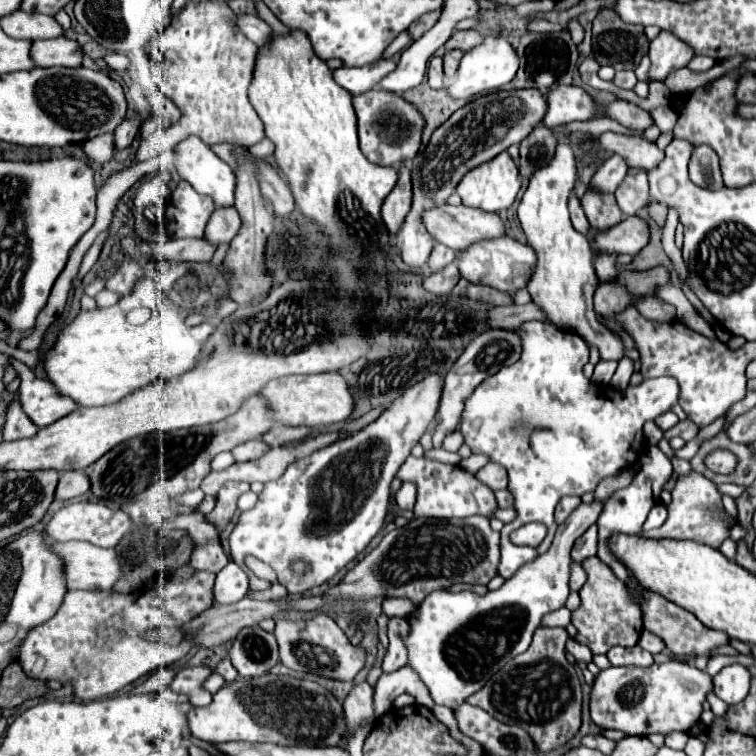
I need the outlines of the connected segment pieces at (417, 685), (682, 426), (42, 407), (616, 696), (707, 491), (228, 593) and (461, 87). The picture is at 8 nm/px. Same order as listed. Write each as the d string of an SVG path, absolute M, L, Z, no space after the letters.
M404 665L392 673L384 673L376 687L374 687L374 711L376 711L376 717L380 717L382 713L386 713L390 707L392 707L392 701L402 695L402 693L408 693L416 699L416 703L432 709L434 707L434 701L430 697L430 691L428 687L422 683L422 679L418 677L418 673L410 667L410 665Z
M690 420L679 421L674 427L664 432L664 437L669 441L673 437L682 437L686 442L696 437L699 428Z
M9 356L9 359L10 364L20 373L18 401L22 405L22 411L36 427L42 429L74 411L74 401L70 401L68 397L58 397L58 393L50 389L50 383L46 379L36 377L24 363L13 356Z
M682 661L654 663L650 667L610 667L600 671L592 685L590 715L602 729L618 729L628 735L688 733L700 721L702 703L712 689L712 677L706 671Z
M688 473L680 475L674 489L672 489L672 503L668 505L668 519L662 527L654 531L642 531L644 537L660 539L660 537L672 537L672 539L692 539L696 543L706 543L712 547L718 547L728 535L730 529L722 523L712 519L712 509L722 509L722 497L716 491L716 485L708 481L702 473Z
M228 563L218 575L214 585L214 603L230 605L240 601L248 593L248 575L236 565Z
M486 37L486 43L470 49L468 53L464 53L460 67L458 67L458 75L456 79L448 85L448 91L452 97L460 99L460 97L474 97L474 95L486 95L494 89L500 89L502 85L510 83L518 71L520 59L518 53L514 51L514 47L502 39L502 37Z

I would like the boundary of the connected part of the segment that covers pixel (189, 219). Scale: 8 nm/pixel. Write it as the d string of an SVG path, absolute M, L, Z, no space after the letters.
M178 181L172 191L172 216L164 232L169 239L202 237L204 227L214 211L214 201L208 195L200 195L190 183Z

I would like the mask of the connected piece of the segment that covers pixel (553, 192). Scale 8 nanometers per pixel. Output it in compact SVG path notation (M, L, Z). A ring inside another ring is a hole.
M558 135L558 149L554 161L550 165L538 169L530 177L530 185L520 201L518 217L522 229L526 233L528 245L536 253L536 267L528 281L528 291L534 301L544 313L550 325L558 329L570 329L580 335L588 345L594 345L600 353L600 359L614 359L620 361L624 357L622 341L614 337L604 325L598 323L596 313L592 309L592 295L598 287L598 277L594 271L592 247L588 239L578 233L570 223L568 213L568 197L572 193L576 181L576 161L574 151L570 147L568 135Z

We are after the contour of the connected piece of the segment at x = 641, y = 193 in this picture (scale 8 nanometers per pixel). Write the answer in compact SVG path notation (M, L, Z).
M638 173L634 177L628 175L616 189L616 201L624 215L636 215L642 207L646 207L646 203L650 201L646 173Z

